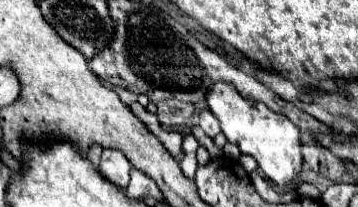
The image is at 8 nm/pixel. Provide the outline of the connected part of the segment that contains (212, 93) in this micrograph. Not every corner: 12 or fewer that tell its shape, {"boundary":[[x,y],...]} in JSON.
{"boundary":[[214,83],[206,103],[226,139],[272,185],[296,187],[300,131]]}

